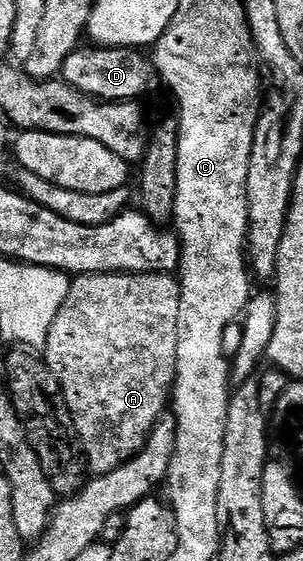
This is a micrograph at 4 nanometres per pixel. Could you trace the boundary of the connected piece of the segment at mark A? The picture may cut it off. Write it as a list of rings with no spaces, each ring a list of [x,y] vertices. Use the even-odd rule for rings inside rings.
[[[88,273],[78,275],[70,282],[70,290],[52,321],[48,339],[44,346],[46,366],[56,375],[68,403],[68,411],[74,420],[77,444],[84,454],[89,472],[94,475],[111,473],[126,461],[131,461],[146,445],[146,440],[154,432],[154,426],[162,420],[172,401],[174,380],[176,379],[176,347],[178,346],[178,320],[180,319],[180,295],[182,286],[177,276],[168,273]]]

